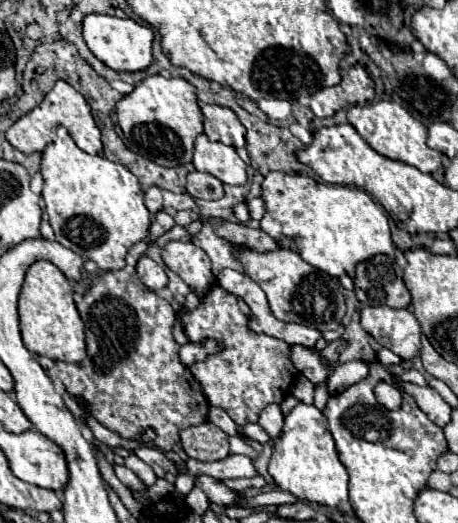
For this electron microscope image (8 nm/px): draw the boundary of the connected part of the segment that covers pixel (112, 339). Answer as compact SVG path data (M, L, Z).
M159 211L155 215L155 221L151 223L149 237L141 243L135 243L127 251L125 267L119 271L107 271L103 275L93 277L81 303L77 303L79 315L85 323L87 357L79 365L57 361L49 371L51 377L57 377L65 385L69 395L81 397L85 403L89 403L89 411L99 423L119 433L121 437L131 437L131 439L149 427L155 431L157 435L155 443L161 451L169 451L179 441L181 429L199 425L207 419L207 411L201 411L201 403L197 401L197 393L195 393L197 383L193 381L191 371L179 361L179 343L173 339L173 321L177 313L173 311L169 301L149 291L137 279L137 273L135 273L135 263L145 253L149 241L153 241L173 225L175 225L173 217L167 215L165 211Z

